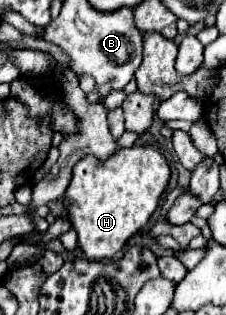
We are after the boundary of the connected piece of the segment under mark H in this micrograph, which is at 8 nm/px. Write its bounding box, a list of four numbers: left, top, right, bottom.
[64,144,170,260]

